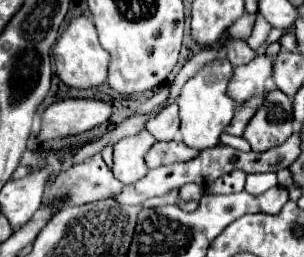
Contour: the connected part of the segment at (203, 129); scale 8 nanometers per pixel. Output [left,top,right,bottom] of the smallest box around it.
[178,59,236,151]

